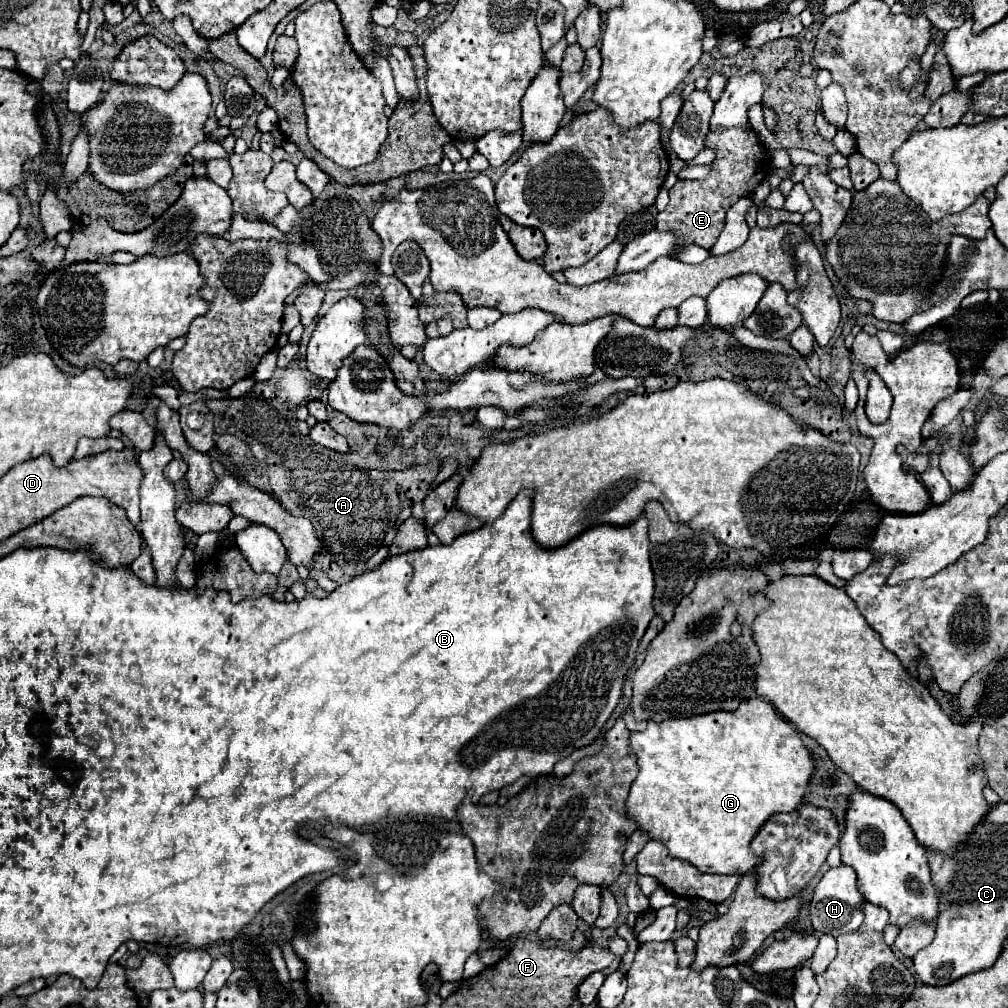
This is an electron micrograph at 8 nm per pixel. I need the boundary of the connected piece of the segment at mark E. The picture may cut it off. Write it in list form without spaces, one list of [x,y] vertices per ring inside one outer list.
[[[718,129],[716,133],[710,133],[706,137],[706,147],[716,149],[716,159],[712,163],[710,175],[700,181],[678,179],[670,189],[668,207],[656,217],[656,229],[672,231],[680,245],[694,243],[710,249],[726,225],[728,209],[740,197],[754,193],[754,189],[768,177],[772,163],[768,157],[768,149],[764,149],[756,133],[748,133],[746,129]]]

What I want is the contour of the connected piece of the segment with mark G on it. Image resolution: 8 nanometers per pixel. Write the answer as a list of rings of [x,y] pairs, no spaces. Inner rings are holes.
[[[754,697],[748,701],[740,703],[740,709],[736,709],[736,713],[706,713],[704,717],[692,717],[692,719],[666,719],[664,723],[654,723],[648,721],[646,731],[642,733],[632,733],[630,735],[630,753],[636,757],[638,763],[638,777],[632,783],[630,789],[630,797],[628,797],[628,819],[632,819],[640,831],[644,831],[648,835],[648,839],[660,839],[670,857],[676,859],[686,859],[690,861],[696,869],[700,869],[702,873],[720,873],[720,875],[734,875],[734,873],[748,873],[754,869],[756,863],[760,863],[760,859],[750,851],[750,841],[756,835],[756,831],[760,829],[760,825],[774,813],[786,811],[790,813],[790,809],[796,809],[802,803],[802,795],[806,791],[806,783],[810,779],[810,773],[814,771],[812,765],[812,757],[810,751],[802,745],[798,733],[790,727],[788,721],[784,721],[774,707],[764,701],[762,697]]]

